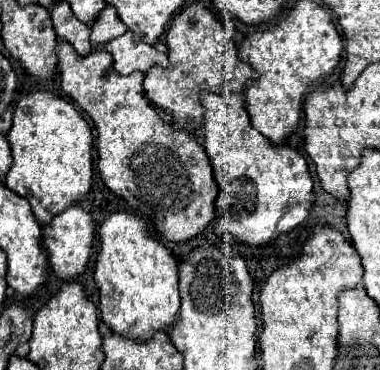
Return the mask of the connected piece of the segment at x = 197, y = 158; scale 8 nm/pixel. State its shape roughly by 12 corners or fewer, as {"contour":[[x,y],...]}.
{"contour":[[59,41],[61,89],[93,119],[99,173],[175,243],[215,217],[205,149]]}

